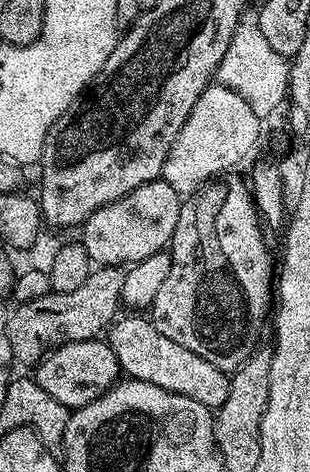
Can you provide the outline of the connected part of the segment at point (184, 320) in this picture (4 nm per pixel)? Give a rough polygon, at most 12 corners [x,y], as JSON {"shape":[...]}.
{"shape":[[249,183],[183,199],[162,336],[225,372],[257,349],[274,262]]}

